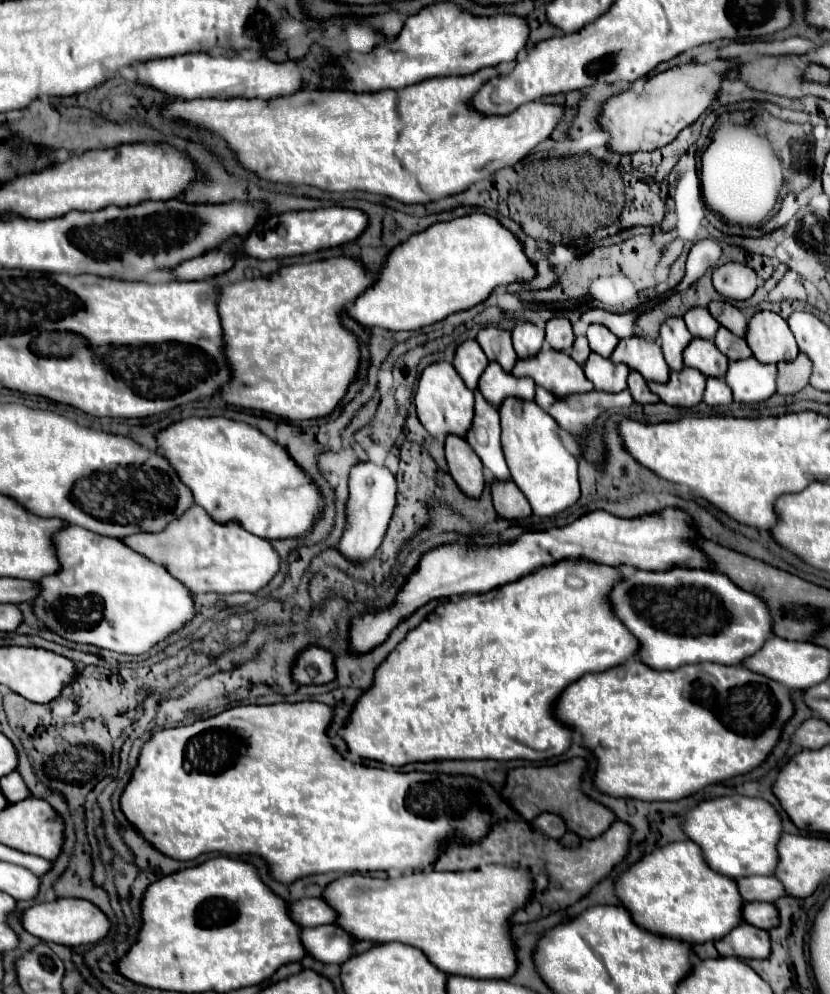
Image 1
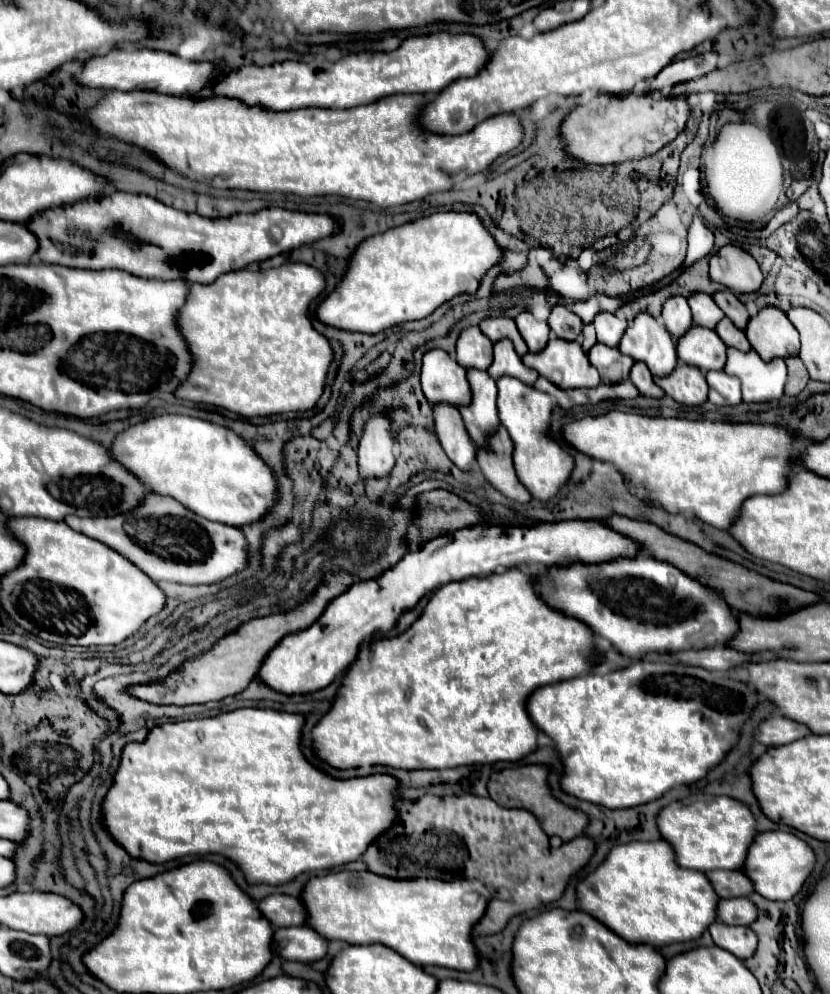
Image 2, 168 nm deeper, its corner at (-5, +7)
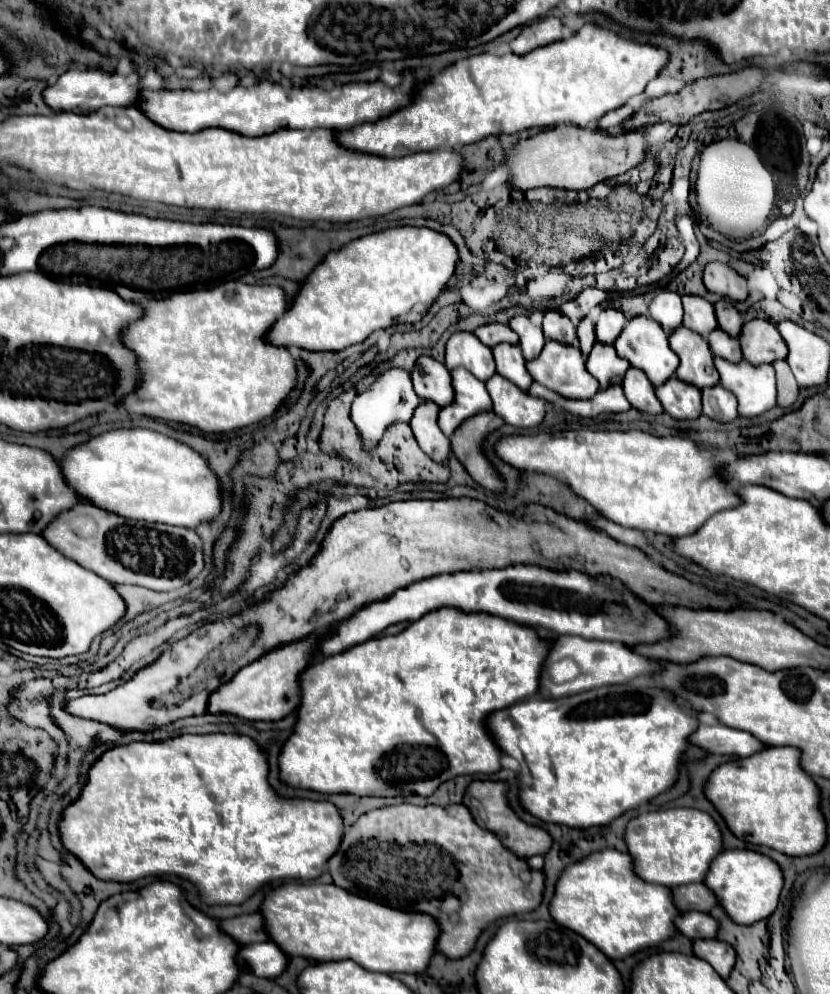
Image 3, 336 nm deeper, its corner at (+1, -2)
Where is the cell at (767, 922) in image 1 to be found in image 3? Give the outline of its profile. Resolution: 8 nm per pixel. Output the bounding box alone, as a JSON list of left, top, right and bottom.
[674,911,716,939]

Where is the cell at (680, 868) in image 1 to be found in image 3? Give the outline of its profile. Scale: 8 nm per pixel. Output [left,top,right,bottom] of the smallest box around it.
[550,849,678,961]

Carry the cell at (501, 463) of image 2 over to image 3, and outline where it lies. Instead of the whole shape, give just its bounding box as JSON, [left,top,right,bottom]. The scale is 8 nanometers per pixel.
[450,411,504,493]

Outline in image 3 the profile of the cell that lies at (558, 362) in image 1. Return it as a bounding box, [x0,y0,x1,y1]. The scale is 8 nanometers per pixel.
[526,341,598,399]

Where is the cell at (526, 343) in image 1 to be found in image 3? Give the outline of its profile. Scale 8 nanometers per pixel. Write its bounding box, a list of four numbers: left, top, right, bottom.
[510,315,546,361]

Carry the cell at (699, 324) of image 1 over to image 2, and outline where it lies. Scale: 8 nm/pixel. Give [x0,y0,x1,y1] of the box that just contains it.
[688,294,724,328]

